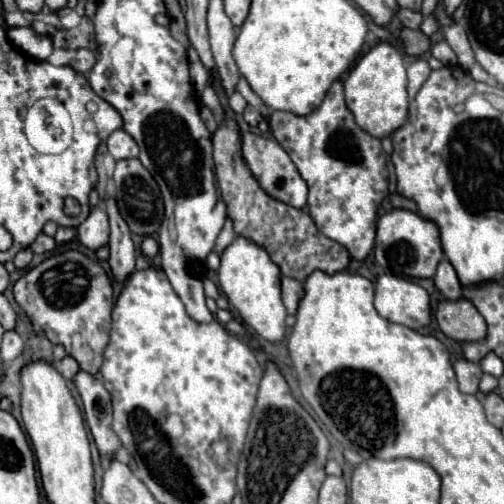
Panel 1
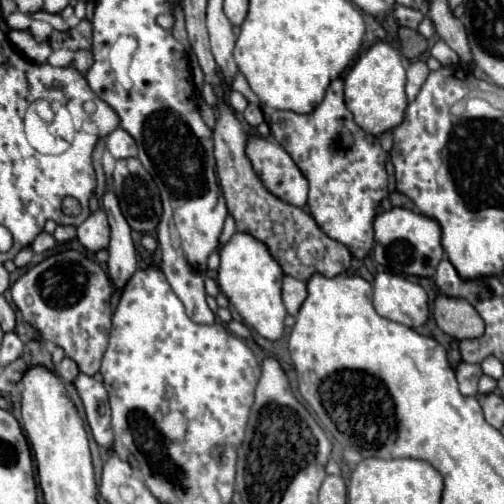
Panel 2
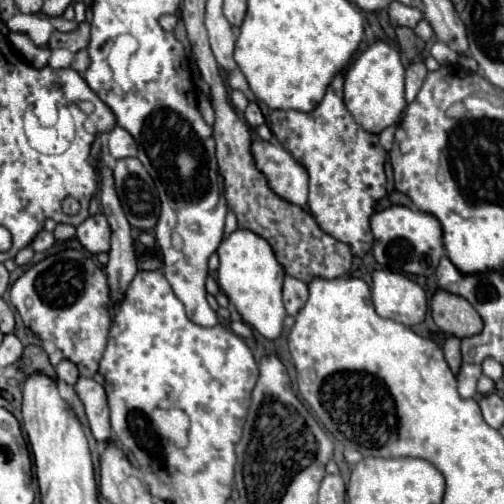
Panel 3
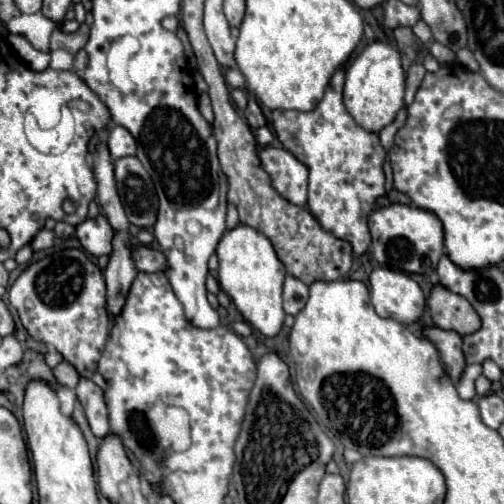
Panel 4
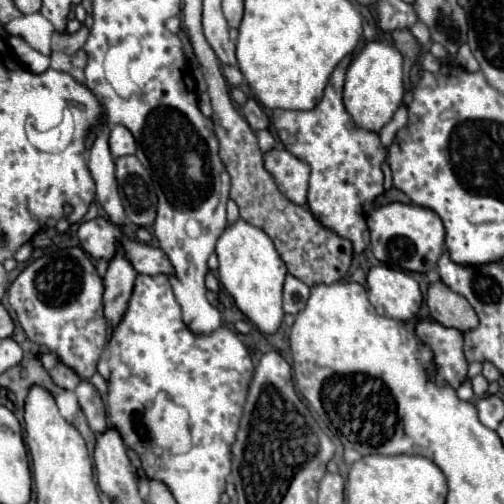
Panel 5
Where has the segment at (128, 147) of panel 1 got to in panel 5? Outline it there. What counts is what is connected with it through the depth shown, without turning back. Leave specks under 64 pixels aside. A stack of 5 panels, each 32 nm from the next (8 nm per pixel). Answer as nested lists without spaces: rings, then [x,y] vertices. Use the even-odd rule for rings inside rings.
[[[116,124],[116,126],[112,126],[112,130],[110,130],[110,150],[112,150],[112,156],[114,156],[114,158],[128,156],[128,154],[134,154],[134,152],[136,152],[134,136],[132,136],[132,132],[128,132],[128,128],[124,128],[122,124]]]

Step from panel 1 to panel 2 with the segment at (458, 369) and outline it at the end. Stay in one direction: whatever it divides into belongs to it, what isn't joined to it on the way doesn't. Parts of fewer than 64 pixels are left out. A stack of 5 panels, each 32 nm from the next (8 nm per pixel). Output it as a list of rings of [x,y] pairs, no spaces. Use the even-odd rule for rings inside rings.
[[[460,362],[456,368],[456,378],[458,378],[458,388],[462,396],[474,396],[478,390],[478,380],[482,376],[480,364],[468,364],[468,362]]]

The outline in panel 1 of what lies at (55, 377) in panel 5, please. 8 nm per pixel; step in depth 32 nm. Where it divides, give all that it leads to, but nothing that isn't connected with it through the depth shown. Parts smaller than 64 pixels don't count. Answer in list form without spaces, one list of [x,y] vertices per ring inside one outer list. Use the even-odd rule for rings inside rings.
[[[64,356],[64,360],[60,360],[60,362],[56,364],[56,368],[58,368],[58,372],[60,372],[66,380],[72,380],[72,378],[76,376],[76,372],[80,370],[78,362],[76,362],[74,358],[70,358],[70,356]]]

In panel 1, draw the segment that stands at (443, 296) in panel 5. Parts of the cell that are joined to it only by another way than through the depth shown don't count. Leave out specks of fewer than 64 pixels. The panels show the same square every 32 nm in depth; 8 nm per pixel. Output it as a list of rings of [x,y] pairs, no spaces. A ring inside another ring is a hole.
[[[440,300],[434,316],[440,330],[456,342],[476,342],[486,336],[484,318],[466,300]]]

